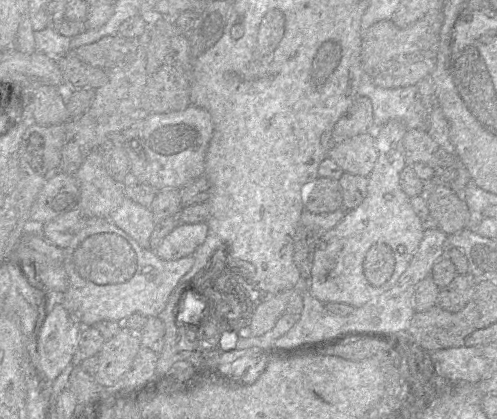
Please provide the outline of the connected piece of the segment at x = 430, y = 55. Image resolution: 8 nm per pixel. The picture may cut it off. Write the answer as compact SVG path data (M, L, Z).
M432 10L404 29L397 27L392 20L373 24L362 32L361 37L364 73L369 75L376 86L387 89L416 85L422 79L429 79L436 66L443 19L442 10Z

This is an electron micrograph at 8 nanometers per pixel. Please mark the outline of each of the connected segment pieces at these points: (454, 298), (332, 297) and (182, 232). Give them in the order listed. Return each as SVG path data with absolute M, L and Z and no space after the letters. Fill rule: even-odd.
M469 274L456 275L448 286L439 290L436 305L452 313L461 311L471 299L476 284Z
M390 120L374 129L378 158L368 176L364 200L318 239L309 290L323 304L346 303L358 308L391 289L423 238L426 224L414 212L399 183L400 172L406 165L403 146L406 132L407 127L399 120Z
M179 223L156 249L156 254L163 260L178 260L192 256L194 251L206 239L208 225L201 223Z

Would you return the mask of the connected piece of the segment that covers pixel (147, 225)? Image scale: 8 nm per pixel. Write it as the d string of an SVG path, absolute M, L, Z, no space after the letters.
M126 197L122 204L111 213L109 219L141 247L150 249L150 237L156 225L150 208Z

